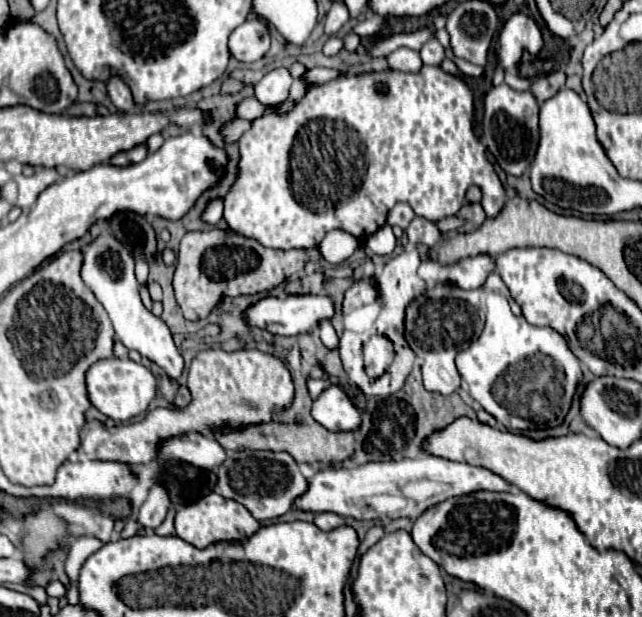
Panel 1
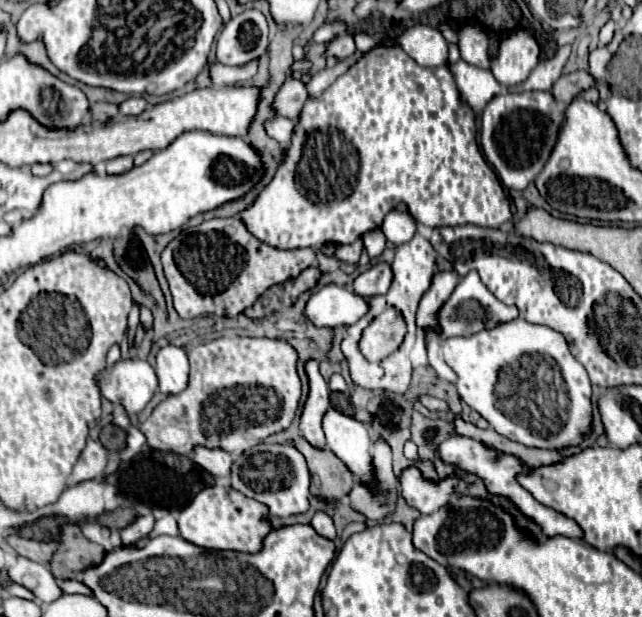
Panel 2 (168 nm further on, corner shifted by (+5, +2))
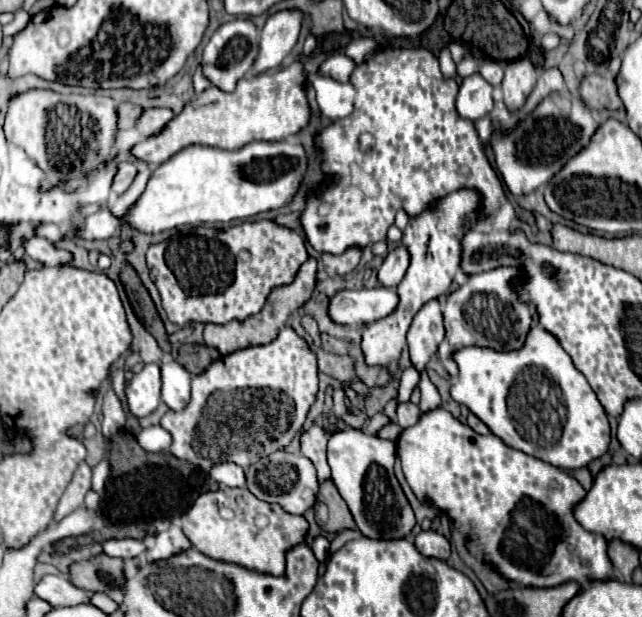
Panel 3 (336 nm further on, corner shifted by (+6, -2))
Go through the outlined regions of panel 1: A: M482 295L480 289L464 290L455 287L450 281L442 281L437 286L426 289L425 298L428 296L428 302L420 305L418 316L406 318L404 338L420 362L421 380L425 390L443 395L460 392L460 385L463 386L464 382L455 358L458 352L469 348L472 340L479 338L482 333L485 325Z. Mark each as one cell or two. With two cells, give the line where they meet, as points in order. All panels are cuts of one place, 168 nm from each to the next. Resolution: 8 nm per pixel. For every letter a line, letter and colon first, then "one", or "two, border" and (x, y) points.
A: one

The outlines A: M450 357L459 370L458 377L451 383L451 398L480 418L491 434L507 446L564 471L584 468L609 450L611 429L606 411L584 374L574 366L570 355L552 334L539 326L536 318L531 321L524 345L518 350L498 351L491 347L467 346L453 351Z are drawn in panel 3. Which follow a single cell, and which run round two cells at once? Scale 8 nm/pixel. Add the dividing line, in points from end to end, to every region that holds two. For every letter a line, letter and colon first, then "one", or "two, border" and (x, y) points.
A: one

